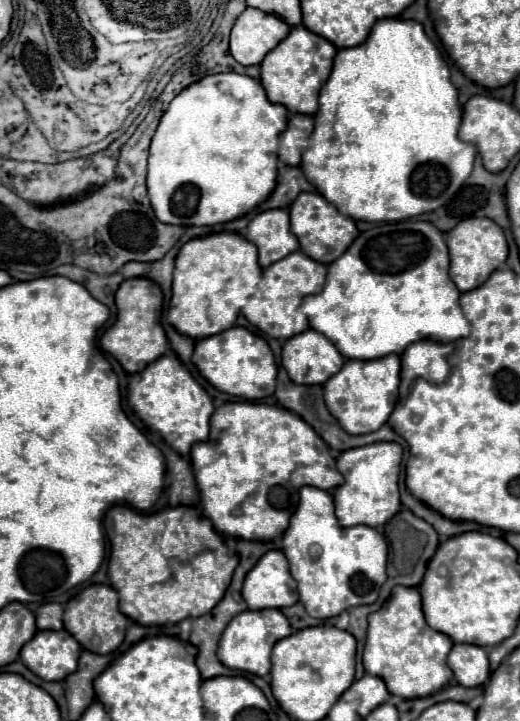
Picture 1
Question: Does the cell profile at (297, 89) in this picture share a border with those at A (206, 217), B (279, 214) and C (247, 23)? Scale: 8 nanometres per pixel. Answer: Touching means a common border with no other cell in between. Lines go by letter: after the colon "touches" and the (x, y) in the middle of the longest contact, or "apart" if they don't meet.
A: touches (271, 101)
B: apart
C: touches (276, 46)

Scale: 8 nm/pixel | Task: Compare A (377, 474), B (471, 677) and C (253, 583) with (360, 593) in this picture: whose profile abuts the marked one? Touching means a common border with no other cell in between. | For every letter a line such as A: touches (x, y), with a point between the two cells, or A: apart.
A: touches (348, 526)
B: apart
C: touches (291, 573)

